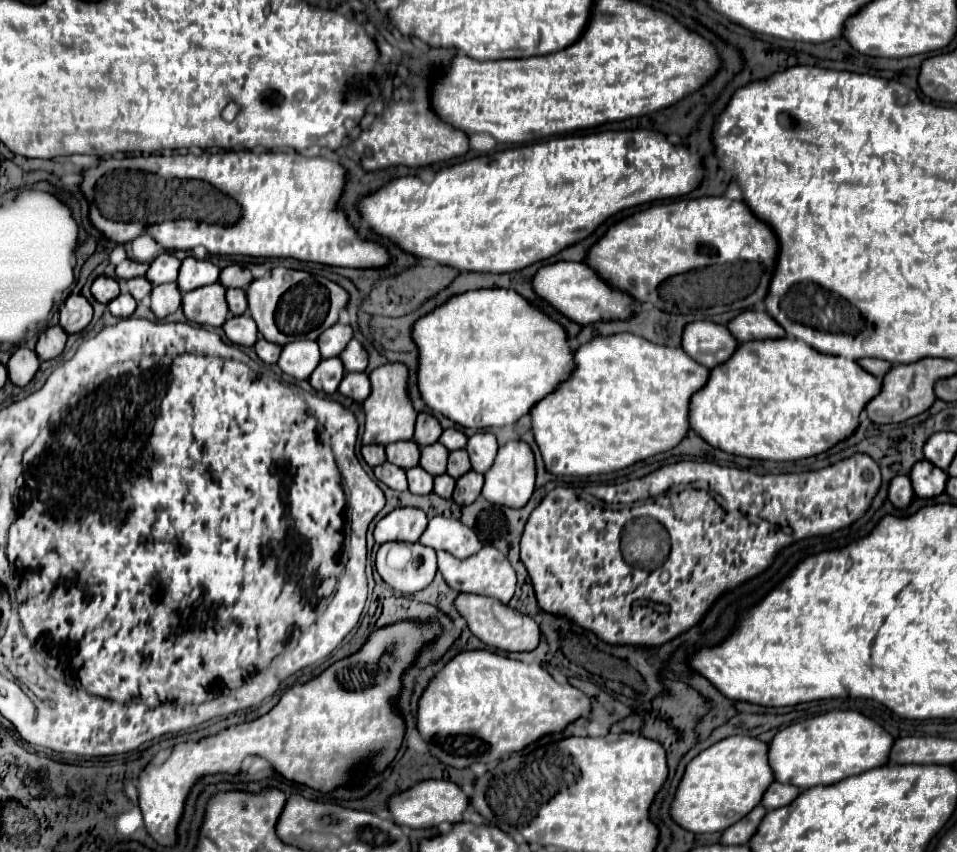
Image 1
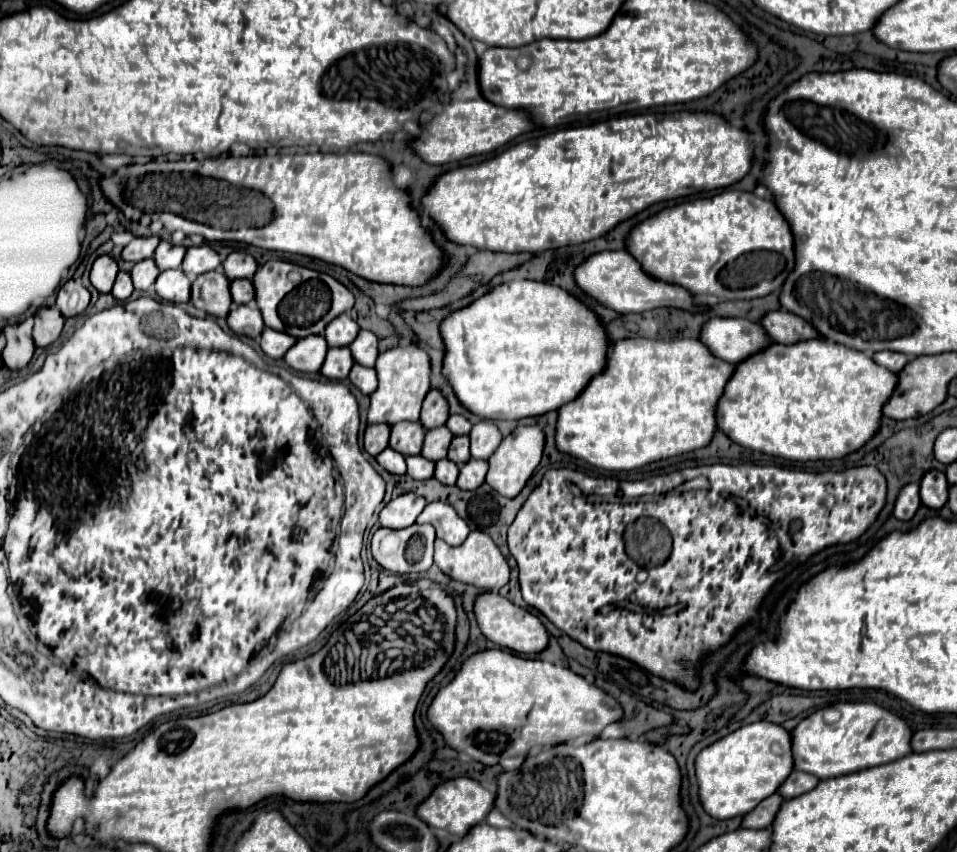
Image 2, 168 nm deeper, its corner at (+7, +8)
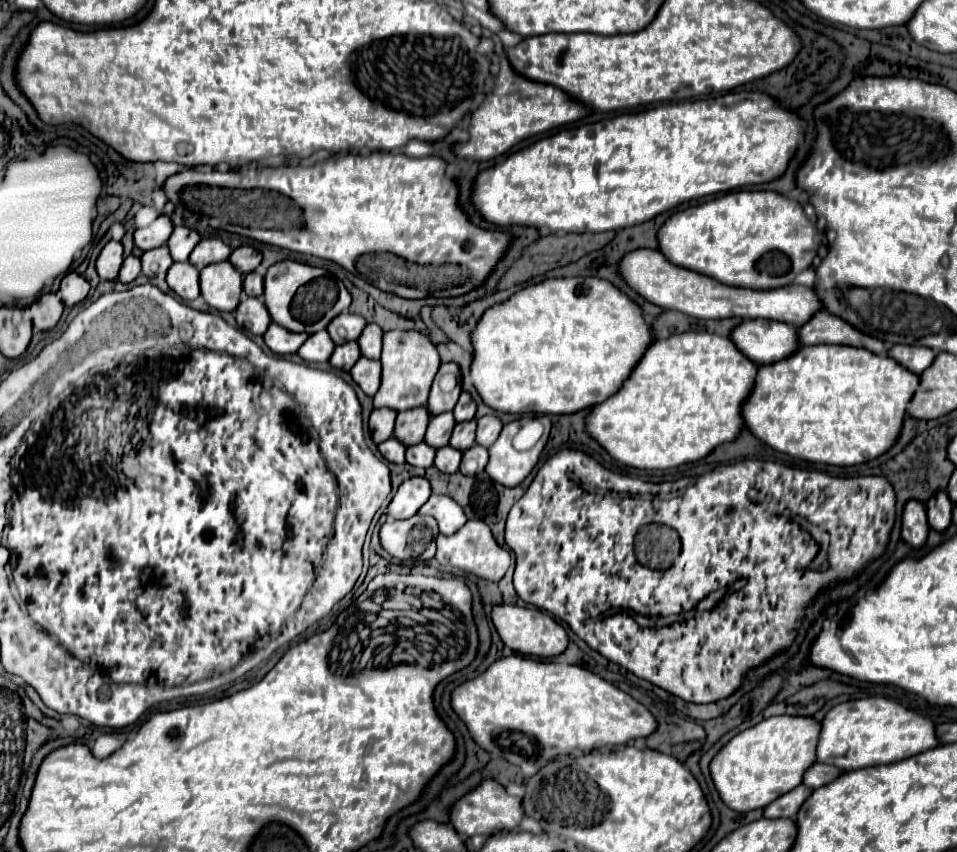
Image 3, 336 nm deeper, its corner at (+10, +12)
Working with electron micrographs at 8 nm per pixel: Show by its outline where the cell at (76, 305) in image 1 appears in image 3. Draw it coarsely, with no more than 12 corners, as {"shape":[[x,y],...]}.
{"shape":[[77,272],[61,280],[65,306],[75,306],[89,294],[89,282]]}

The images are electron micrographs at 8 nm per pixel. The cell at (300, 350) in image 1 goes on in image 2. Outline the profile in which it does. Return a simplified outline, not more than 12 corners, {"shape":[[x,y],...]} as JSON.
{"shape":[[298,338],[284,360],[296,372],[318,372],[326,340]]}

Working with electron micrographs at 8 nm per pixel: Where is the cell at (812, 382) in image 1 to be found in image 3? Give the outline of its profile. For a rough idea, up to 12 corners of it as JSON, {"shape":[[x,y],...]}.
{"shape":[[853,346],[759,366],[747,428],[831,466],[899,440],[919,374]]}

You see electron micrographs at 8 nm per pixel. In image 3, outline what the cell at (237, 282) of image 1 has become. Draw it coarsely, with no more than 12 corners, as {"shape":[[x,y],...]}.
{"shape":[[251,246],[233,250],[229,262],[243,274],[261,264],[261,252]]}

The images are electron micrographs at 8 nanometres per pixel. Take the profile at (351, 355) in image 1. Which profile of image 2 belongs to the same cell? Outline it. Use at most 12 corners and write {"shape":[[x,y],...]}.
{"shape":[[360,330],[348,348],[354,362],[374,366],[378,338]]}

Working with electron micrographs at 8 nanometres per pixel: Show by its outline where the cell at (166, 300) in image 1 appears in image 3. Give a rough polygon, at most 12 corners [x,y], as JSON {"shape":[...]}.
{"shape":[[175,262],[167,282],[183,300],[201,296],[199,270]]}

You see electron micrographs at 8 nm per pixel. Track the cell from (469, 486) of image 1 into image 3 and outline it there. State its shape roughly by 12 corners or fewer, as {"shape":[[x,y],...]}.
{"shape":[[475,444],[463,452],[461,474],[485,470],[487,448]]}

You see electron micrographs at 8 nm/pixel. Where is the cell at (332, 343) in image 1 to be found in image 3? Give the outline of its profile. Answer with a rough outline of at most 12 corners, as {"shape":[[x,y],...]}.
{"shape":[[343,312],[327,326],[335,344],[357,340],[363,316]]}

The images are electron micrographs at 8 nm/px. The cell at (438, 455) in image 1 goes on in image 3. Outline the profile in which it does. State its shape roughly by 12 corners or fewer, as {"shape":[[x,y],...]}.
{"shape":[[453,412],[433,416],[425,442],[433,448],[449,444]]}

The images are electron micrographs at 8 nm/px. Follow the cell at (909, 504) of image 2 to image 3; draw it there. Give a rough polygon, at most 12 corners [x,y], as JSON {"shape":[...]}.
{"shape":[[907,502],[901,536],[915,550],[929,536],[921,502]]}

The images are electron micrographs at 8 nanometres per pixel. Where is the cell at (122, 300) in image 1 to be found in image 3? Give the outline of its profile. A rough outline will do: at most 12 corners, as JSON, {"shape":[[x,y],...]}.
{"shape":[[127,256],[119,282],[129,284],[141,274],[141,260]]}

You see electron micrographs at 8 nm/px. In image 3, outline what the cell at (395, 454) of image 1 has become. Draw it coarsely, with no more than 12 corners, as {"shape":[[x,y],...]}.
{"shape":[[427,406],[403,410],[395,438],[405,446],[423,442],[431,414]]}

